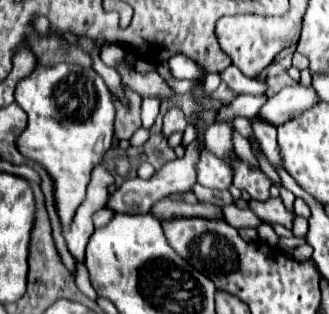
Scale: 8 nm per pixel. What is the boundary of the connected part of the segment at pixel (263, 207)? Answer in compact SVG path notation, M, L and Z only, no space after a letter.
M269 197L267 201L247 201L249 209L261 219L261 221L271 221L271 223L281 223L287 229L293 227L293 215L285 209L281 197Z

